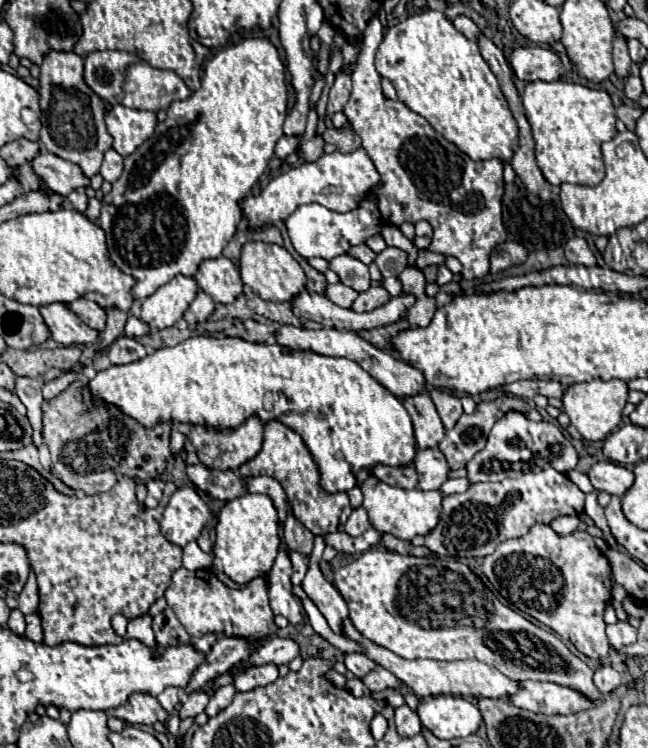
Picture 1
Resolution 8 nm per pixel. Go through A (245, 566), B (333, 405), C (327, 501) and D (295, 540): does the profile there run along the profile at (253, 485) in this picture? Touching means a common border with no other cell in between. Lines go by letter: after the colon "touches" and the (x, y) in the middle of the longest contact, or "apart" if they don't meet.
A: touches (272, 503)
B: apart
C: touches (276, 481)
D: touches (286, 515)

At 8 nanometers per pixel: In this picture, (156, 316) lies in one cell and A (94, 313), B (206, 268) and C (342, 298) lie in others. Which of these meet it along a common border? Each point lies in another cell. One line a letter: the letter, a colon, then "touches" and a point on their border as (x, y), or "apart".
A: apart
B: touches (196, 282)
C: apart

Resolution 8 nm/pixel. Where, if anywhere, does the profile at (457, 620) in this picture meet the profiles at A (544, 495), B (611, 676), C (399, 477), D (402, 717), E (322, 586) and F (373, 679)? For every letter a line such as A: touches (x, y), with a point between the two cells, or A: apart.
A: touches (441, 556)
B: touches (595, 685)
C: apart
D: apart
E: touches (343, 598)
F: apart

